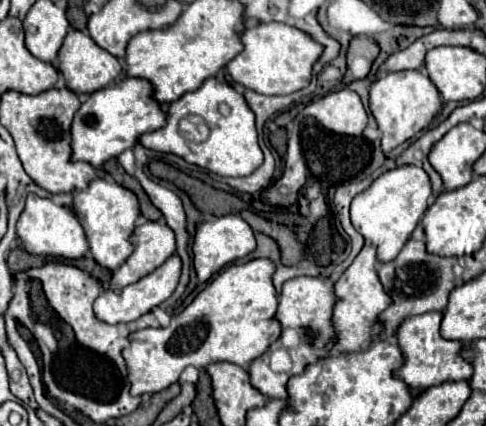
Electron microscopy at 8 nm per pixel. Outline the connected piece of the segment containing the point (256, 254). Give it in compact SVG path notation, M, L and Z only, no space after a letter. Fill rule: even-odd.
M256 234L256 250L250 254L250 258L268 258L272 262L280 262L280 250L278 250L278 244L266 236L266 234Z

